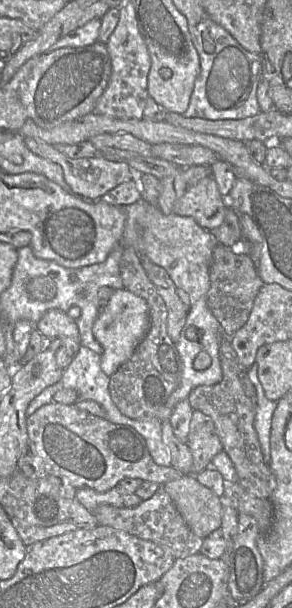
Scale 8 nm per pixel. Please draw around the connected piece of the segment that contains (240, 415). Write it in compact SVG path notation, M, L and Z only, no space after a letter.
M224 338L219 345L219 359L222 380L214 385L194 388L187 399L193 410L201 411L212 419L223 450L234 464L239 485L254 497L270 499L276 480L269 465L264 462L254 427L257 394L248 376L249 369L239 363L228 338Z

